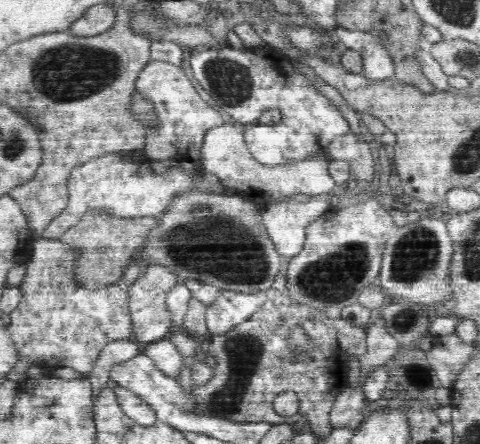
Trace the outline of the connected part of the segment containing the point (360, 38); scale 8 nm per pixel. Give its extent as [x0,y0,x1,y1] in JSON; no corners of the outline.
[335,27,394,80]

